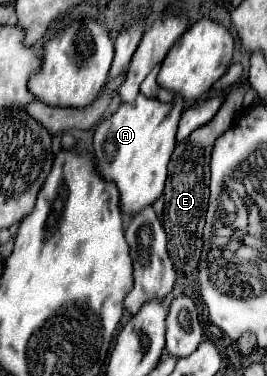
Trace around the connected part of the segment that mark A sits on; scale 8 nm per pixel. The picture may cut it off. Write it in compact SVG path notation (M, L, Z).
M138 96L134 104L120 104L118 112L94 130L94 160L96 172L118 186L120 208L126 220L138 210L152 206L164 192L168 176L168 162L176 146L176 126L182 114L182 98L176 96L172 104L154 98Z

